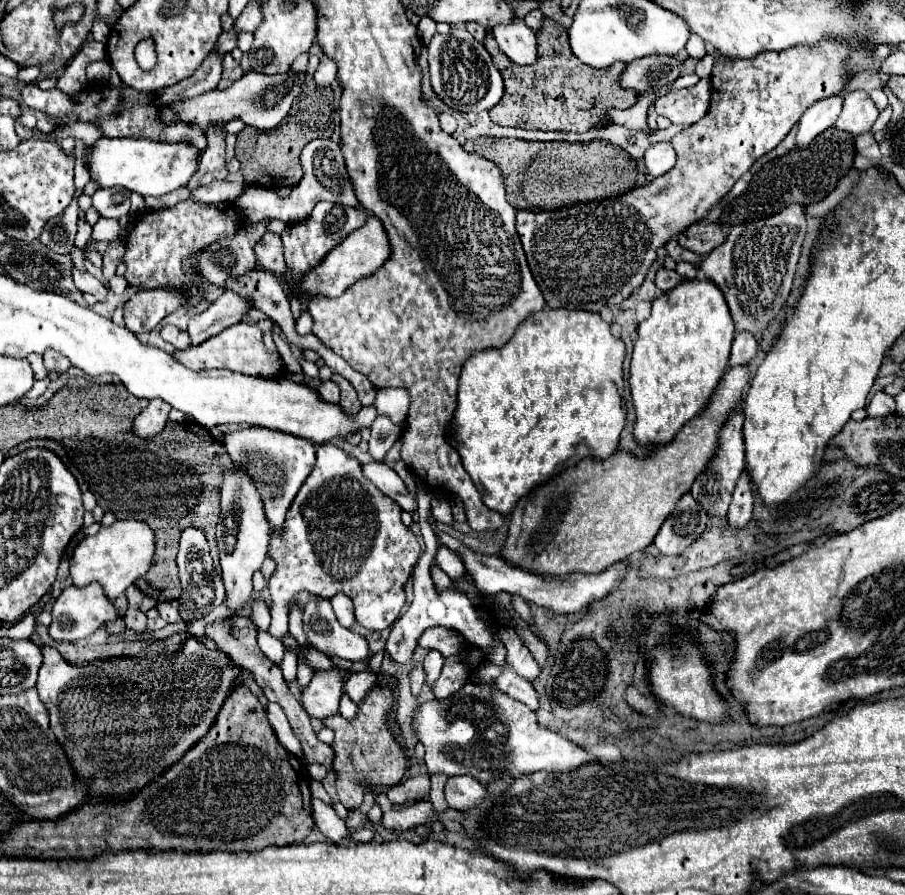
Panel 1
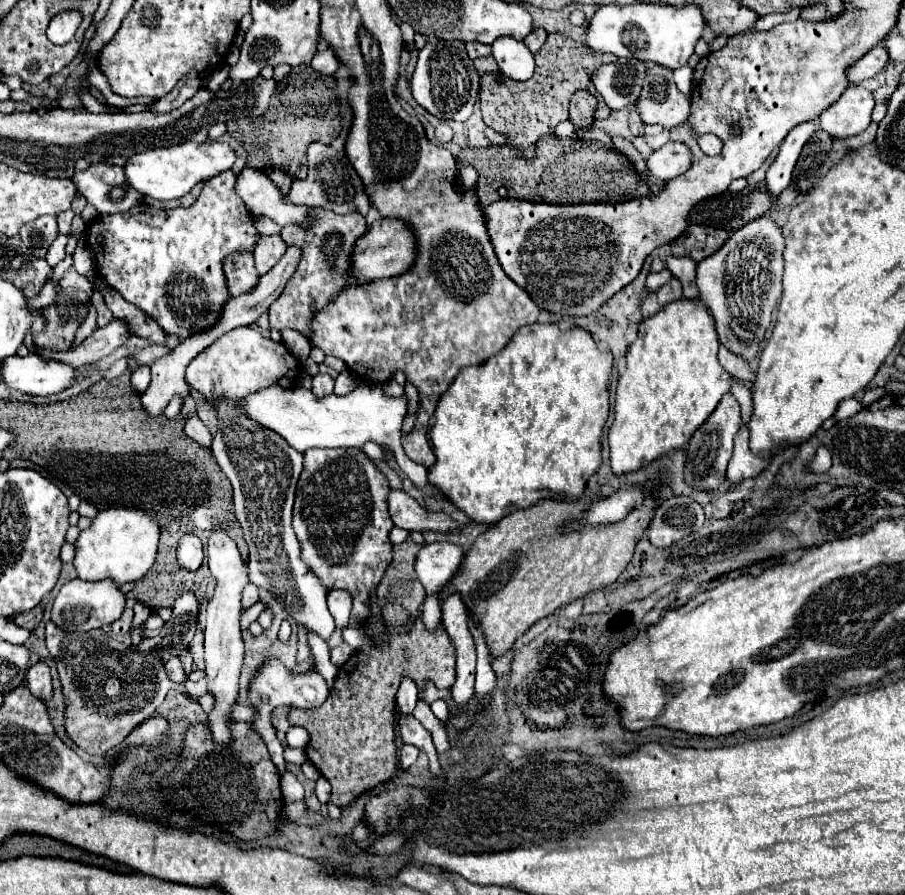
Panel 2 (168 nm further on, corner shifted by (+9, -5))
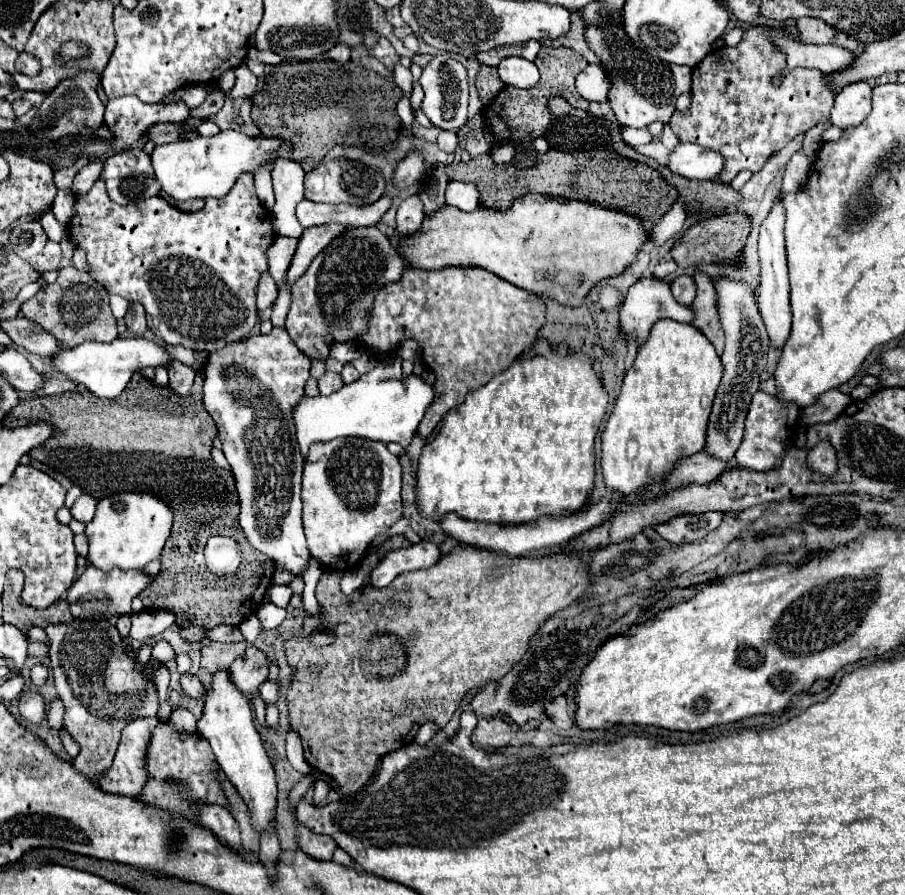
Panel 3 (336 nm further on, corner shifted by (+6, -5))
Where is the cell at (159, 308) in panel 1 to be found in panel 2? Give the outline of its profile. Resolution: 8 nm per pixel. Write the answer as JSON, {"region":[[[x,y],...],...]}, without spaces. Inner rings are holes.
{"region":[[[112,319],[106,327],[96,329],[74,351],[64,351],[64,353],[54,353],[54,351],[44,351],[44,349],[38,349],[38,351],[48,359],[64,361],[64,363],[70,363],[72,367],[82,367],[82,365],[96,363],[98,359],[110,355],[114,349],[126,345],[130,341],[130,337],[132,335],[128,335],[128,327],[124,327],[124,323],[120,323],[120,319]]]}

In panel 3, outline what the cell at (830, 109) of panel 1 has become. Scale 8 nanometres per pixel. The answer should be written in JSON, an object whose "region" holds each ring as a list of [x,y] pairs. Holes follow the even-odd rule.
{"region":[[[775,201],[769,217],[761,225],[759,233],[759,255],[763,263],[763,275],[757,295],[757,307],[761,313],[761,319],[765,323],[765,329],[769,333],[771,345],[781,351],[783,343],[787,341],[787,335],[791,333],[791,305],[789,305],[789,277],[787,277],[787,253],[785,253],[785,211],[779,201]]]}

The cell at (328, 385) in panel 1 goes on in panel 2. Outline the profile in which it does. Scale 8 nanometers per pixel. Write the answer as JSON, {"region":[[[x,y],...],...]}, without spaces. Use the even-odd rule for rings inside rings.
{"region":[[[318,373],[314,377],[314,385],[312,385],[312,393],[314,395],[320,395],[320,397],[326,397],[326,395],[332,395],[334,391],[334,379],[330,375],[322,375]]]}

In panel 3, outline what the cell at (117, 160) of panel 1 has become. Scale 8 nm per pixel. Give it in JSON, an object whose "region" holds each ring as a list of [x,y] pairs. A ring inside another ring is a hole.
{"region":[[[221,131],[215,137],[195,137],[191,141],[175,141],[169,145],[159,145],[151,159],[153,159],[153,169],[157,181],[161,181],[163,191],[167,191],[173,199],[185,201],[185,199],[207,199],[215,197],[221,199],[231,191],[233,183],[239,179],[241,173],[257,173],[259,167],[269,167],[273,169],[277,155],[275,151],[283,145],[281,137],[273,139],[259,139],[253,135],[247,135],[243,131]]]}

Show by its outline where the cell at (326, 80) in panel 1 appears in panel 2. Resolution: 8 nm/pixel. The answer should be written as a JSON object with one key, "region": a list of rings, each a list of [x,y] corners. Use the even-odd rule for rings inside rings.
{"region":[[[326,49],[326,51],[318,51],[314,55],[314,59],[310,61],[310,67],[316,73],[320,73],[320,75],[334,75],[336,69],[340,67],[340,63],[338,63],[334,51],[332,49]]]}

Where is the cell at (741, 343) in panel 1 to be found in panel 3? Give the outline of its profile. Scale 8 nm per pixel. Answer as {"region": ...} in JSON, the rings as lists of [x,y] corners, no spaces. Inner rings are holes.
{"region":[[[757,391],[753,395],[747,419],[745,419],[745,437],[743,443],[735,455],[737,465],[751,469],[751,471],[769,471],[775,467],[779,455],[783,453],[785,445],[789,443],[793,429],[797,425],[799,407],[795,403],[779,403],[773,395],[767,395],[765,391]],[[787,423],[787,429],[785,429]]]}

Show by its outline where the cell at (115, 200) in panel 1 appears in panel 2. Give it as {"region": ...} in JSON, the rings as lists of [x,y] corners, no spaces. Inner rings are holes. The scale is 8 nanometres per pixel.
{"region":[[[92,163],[86,171],[76,171],[72,183],[96,207],[98,215],[114,215],[134,207],[142,195],[128,187],[122,167]]]}

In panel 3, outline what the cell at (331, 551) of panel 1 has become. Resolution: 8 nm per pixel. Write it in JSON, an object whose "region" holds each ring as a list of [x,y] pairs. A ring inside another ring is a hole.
{"region":[[[331,439],[327,443],[311,443],[303,469],[303,531],[307,545],[317,561],[329,569],[347,571],[367,551],[371,539],[387,531],[401,517],[401,465],[385,443],[371,439]]]}

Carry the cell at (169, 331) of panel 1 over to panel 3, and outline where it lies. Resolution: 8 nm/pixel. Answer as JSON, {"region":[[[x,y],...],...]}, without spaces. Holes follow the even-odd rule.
{"region":[[[133,303],[133,307],[127,311],[125,315],[125,323],[129,327],[129,331],[133,335],[143,335],[147,331],[147,319],[145,319],[145,311],[139,303]]]}

